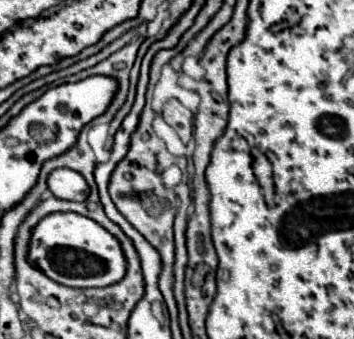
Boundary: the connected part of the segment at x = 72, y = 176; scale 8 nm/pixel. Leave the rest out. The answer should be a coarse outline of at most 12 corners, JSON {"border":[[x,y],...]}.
{"border":[[58,168],[48,176],[56,198],[86,202],[90,186],[82,174]]}

